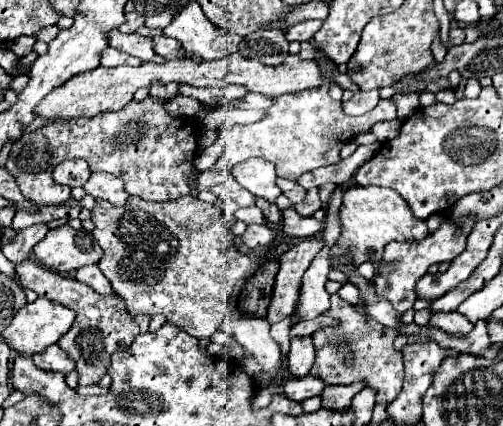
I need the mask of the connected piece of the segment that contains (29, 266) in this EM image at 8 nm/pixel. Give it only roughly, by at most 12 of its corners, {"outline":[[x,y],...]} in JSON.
{"outline":[[26,261],[24,287],[76,319],[58,345],[78,385],[96,385],[112,355],[148,331],[118,295]]}

